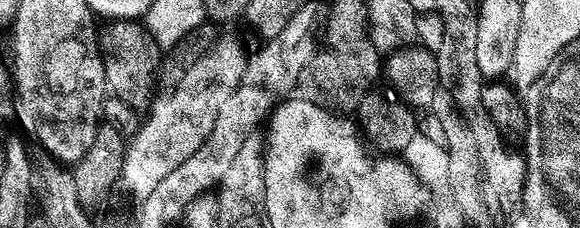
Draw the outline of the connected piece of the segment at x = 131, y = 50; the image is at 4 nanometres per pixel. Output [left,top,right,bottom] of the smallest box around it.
[99,19,162,111]

